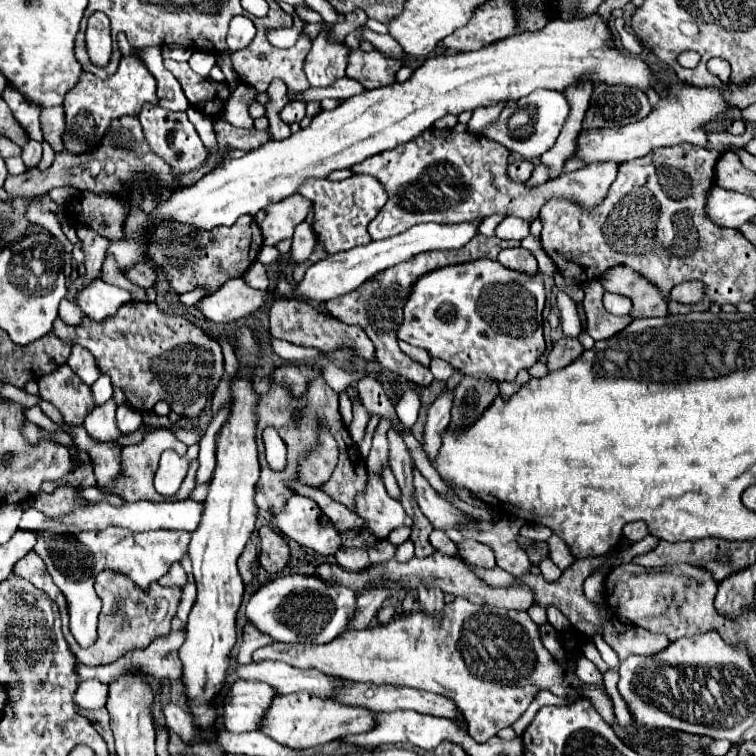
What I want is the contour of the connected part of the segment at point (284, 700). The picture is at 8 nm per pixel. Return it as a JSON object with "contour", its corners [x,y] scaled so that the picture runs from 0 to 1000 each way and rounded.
{"contour":[[[392,915],[378,921],[365,921],[360,934],[352,942],[352,950],[347,952],[347,968],[354,971],[360,979],[365,979],[373,987],[381,989],[418,989],[429,987],[442,979],[455,979],[466,971],[487,968],[497,960],[495,942],[481,934],[460,934],[450,931],[444,926],[429,926],[410,915]]]}

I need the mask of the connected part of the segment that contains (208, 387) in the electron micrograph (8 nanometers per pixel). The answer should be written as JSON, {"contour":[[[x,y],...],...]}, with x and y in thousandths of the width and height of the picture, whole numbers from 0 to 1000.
{"contour":[[[169,399],[156,410],[153,418],[138,423],[138,426],[124,426],[119,421],[111,421],[106,431],[90,431],[79,421],[71,426],[69,437],[77,447],[85,452],[106,455],[116,460],[138,495],[148,500],[148,511],[161,513],[167,521],[169,534],[183,542],[183,545],[196,545],[204,540],[209,529],[217,529],[225,534],[228,545],[241,548],[246,553],[254,553],[257,548],[265,548],[267,540],[272,537],[272,529],[280,524],[283,513],[288,511],[294,492],[296,492],[296,476],[294,476],[294,460],[286,450],[280,450],[270,437],[249,426],[243,418],[230,415],[214,415],[204,399]]]}

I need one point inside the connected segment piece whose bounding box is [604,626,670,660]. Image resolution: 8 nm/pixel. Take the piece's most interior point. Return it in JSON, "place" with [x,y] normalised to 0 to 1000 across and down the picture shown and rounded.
{"place":[841,848]}

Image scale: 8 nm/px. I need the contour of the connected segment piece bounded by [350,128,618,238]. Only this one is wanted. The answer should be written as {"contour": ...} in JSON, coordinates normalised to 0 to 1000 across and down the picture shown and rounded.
{"contour":[[[569,169],[553,177],[553,183],[495,204],[463,225],[468,230],[489,230],[511,246],[513,265],[487,299],[489,315],[516,315],[556,294],[606,296],[638,291],[648,283],[704,291],[712,286],[717,270],[730,259],[757,262],[770,275],[786,275],[799,265],[817,225],[817,214],[788,214],[775,217],[770,225],[749,228],[733,241],[696,249],[690,241],[677,241],[669,233],[669,217],[672,198],[653,185],[622,175]]]}

